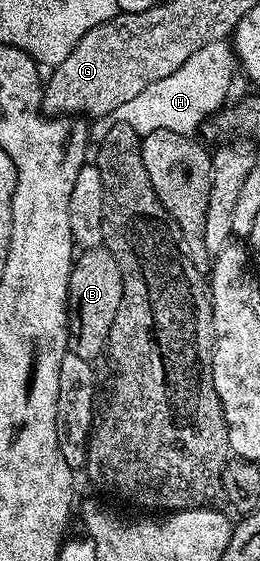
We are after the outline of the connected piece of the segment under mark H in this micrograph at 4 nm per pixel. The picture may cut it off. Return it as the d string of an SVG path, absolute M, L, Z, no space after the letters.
M227 40L211 41L194 51L178 71L150 83L146 91L134 95L130 103L122 103L115 111L115 120L130 123L130 127L142 135L159 129L195 134L196 125L197 129L203 126L212 114L224 108L235 73L238 73L238 62L233 46Z

